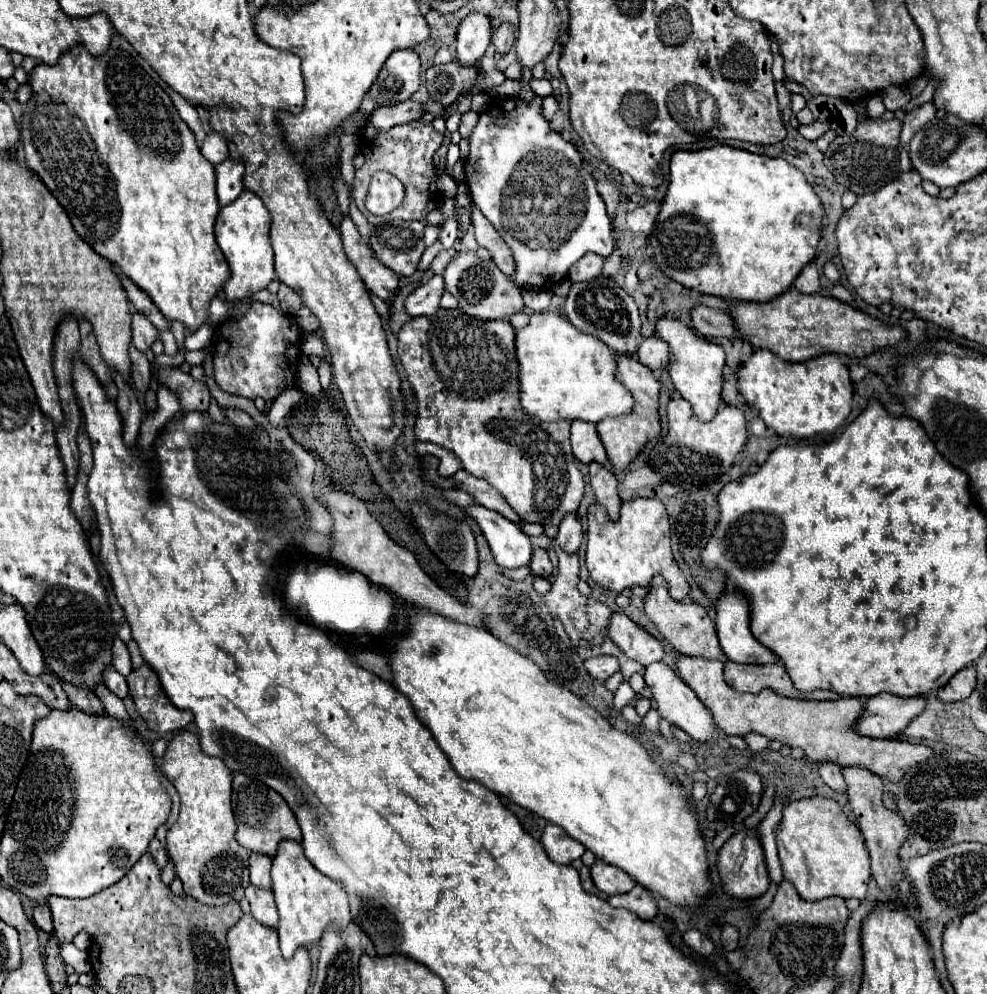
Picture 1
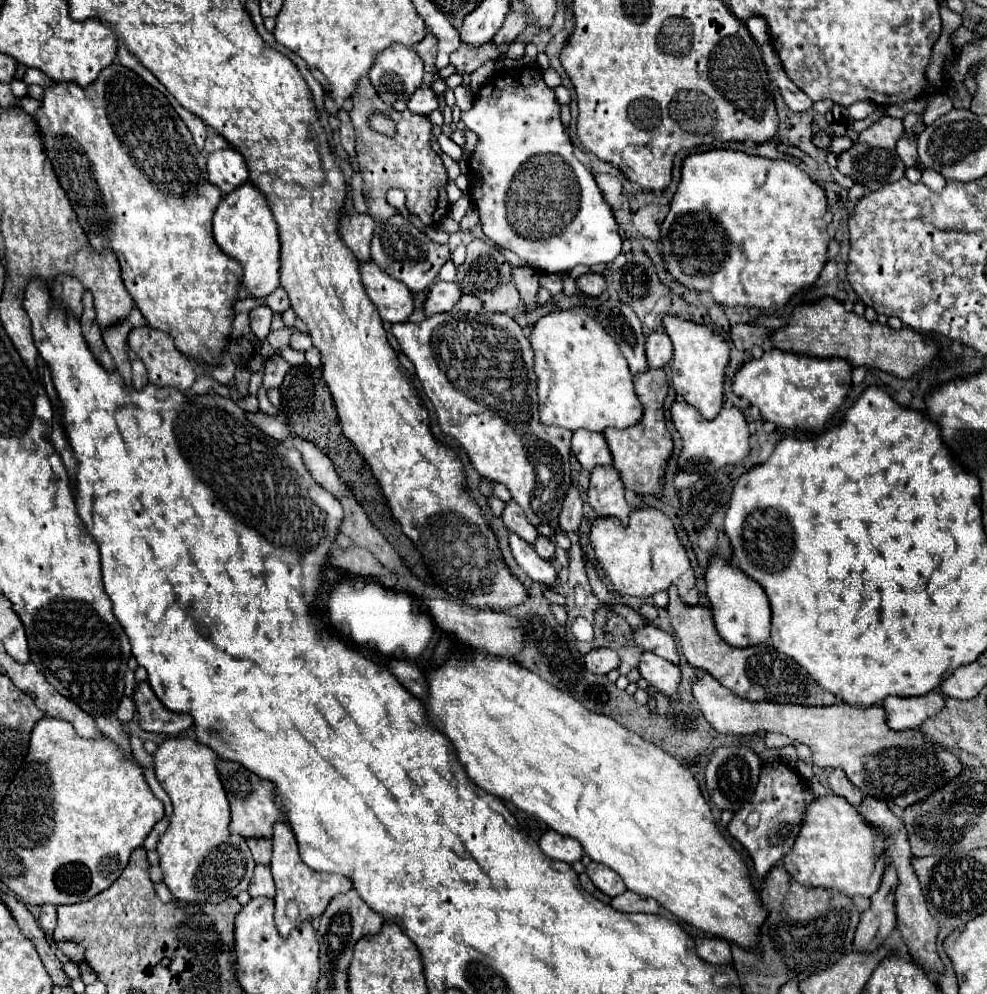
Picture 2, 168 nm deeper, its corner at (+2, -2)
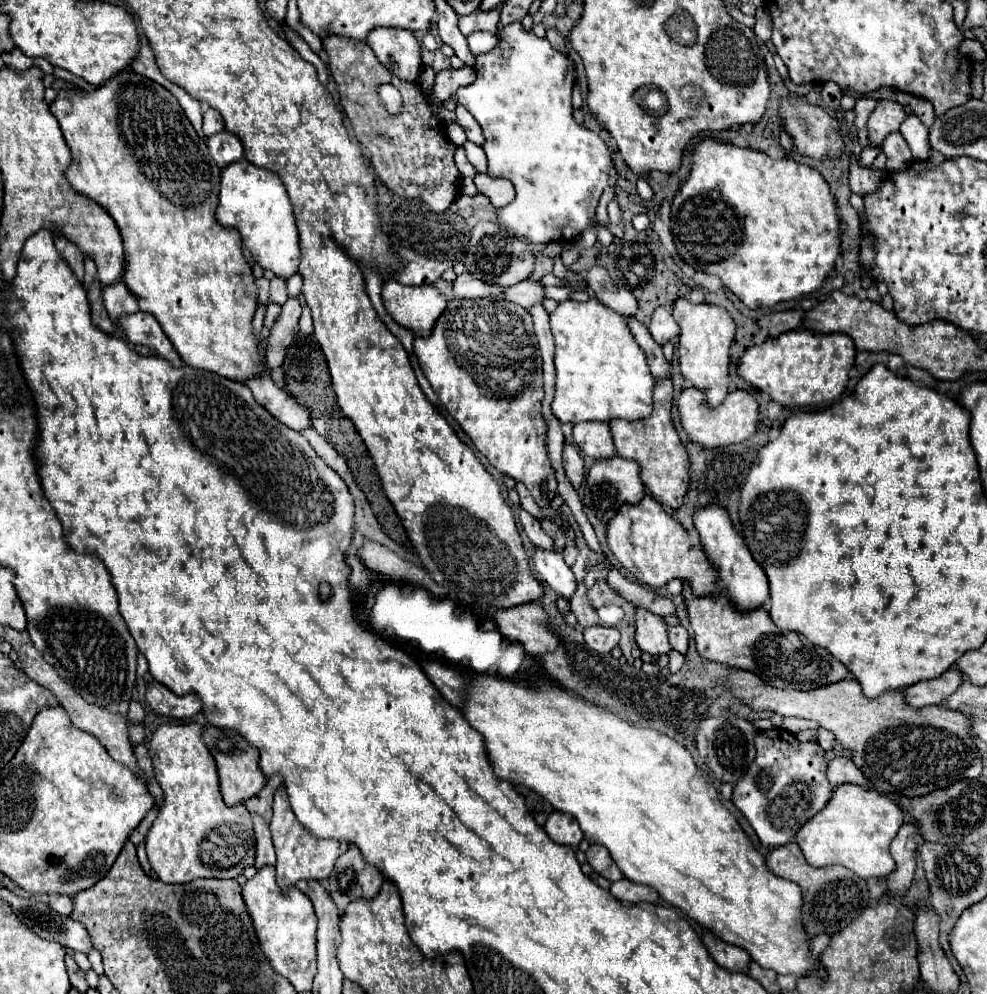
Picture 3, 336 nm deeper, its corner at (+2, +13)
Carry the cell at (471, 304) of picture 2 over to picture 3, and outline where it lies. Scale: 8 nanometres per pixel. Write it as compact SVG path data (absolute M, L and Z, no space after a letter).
M528 278L528 280L508 288L506 296L502 296L502 298L510 300L510 302L516 302L522 308L530 308L532 304L538 304L538 302L546 300L546 294L544 294L542 282L536 282L536 280Z

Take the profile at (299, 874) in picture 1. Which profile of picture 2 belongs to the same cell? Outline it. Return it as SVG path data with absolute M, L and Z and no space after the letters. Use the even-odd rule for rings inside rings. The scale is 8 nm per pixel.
M276 823L274 825L274 849L272 849L272 877L274 877L274 883L276 883L276 897L274 897L274 903L276 903L276 927L278 927L278 933L282 937L288 937L290 931L304 923L304 921L314 921L316 917L320 917L328 903L340 895L340 893L348 893L348 889L352 889L352 883L342 877L342 875L336 875L336 873L318 873L314 869L310 869L298 855L298 847L296 847L296 839L294 839L294 833L290 829L288 823ZM294 903L298 911L286 911L286 907Z

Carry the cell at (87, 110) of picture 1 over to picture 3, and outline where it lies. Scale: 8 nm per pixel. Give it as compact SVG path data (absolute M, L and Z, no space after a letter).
M124 70L120 74L116 74L112 80L108 80L104 86L96 88L94 92L84 92L82 88L76 90L60 90L56 102L50 106L52 114L56 116L64 140L70 148L72 154L72 162L66 170L68 182L72 184L72 188L76 188L80 194L96 200L116 222L122 240L124 240L124 274L122 274L122 282L128 286L128 290L136 296L140 310L142 312L150 312L154 314L154 318L160 322L162 330L166 332L166 336L170 338L170 342L174 344L176 352L180 354L182 362L194 368L202 368L202 370L210 370L214 374L220 374L224 378L236 380L236 382L244 382L250 380L252 376L260 376L266 370L266 356L264 350L260 346L260 342L254 336L254 328L252 328L252 318L254 312L258 308L258 292L256 292L256 284L254 284L254 276L252 270L248 266L248 262L242 256L242 240L240 234L236 232L236 228L228 228L222 226L216 220L216 208L218 208L218 188L220 188L220 168L216 166L216 162L212 160L212 156L208 156L208 146L202 138L198 138L196 130L192 128L190 120L184 116L184 110L180 108L180 104L176 102L176 98L162 88L160 84L132 72L132 70Z

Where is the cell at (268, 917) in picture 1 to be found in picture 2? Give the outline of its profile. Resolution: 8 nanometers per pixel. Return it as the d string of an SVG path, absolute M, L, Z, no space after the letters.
M262 865L256 867L250 887L248 887L248 893L250 893L250 897L274 899L274 881L272 881L272 873L268 867L262 867Z

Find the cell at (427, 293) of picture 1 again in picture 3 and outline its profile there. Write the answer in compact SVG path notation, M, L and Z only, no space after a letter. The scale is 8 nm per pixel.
M468 272L460 274L452 286L454 286L454 294L458 298L486 298L486 296L500 296L504 292L504 288L490 286L490 284L474 278Z

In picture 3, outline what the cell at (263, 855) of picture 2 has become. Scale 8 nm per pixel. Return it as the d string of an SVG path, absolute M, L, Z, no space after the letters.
M280 774L270 776L268 782L266 782L266 786L264 786L256 796L252 796L252 798L248 798L248 800L244 802L244 806L248 808L248 812L250 812L250 814L260 814L266 822L270 822L270 818L272 818L272 796L274 796L274 790L276 790L280 784L282 784Z

